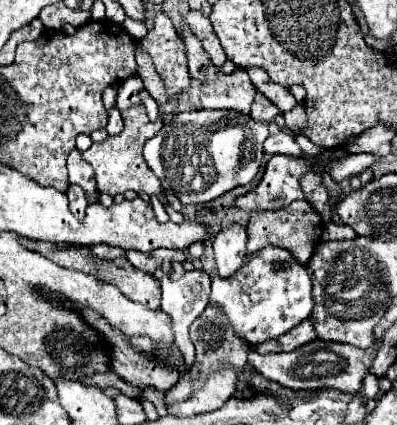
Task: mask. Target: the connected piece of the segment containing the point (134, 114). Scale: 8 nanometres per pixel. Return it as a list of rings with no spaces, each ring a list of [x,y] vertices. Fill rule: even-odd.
[[[140,104],[131,107],[127,111],[121,113],[123,118],[123,131],[119,135],[107,137],[103,143],[93,143],[85,153],[83,159],[95,169],[95,179],[97,179],[97,189],[99,193],[107,193],[111,197],[115,195],[123,195],[125,191],[135,191],[135,193],[145,193],[145,195],[157,195],[163,205],[167,205],[165,197],[161,195],[161,183],[155,177],[155,173],[149,169],[149,165],[143,159],[143,145],[147,139],[151,139],[155,133],[159,133],[159,129],[163,127],[163,117],[159,115],[157,121],[149,121],[145,107]]]

